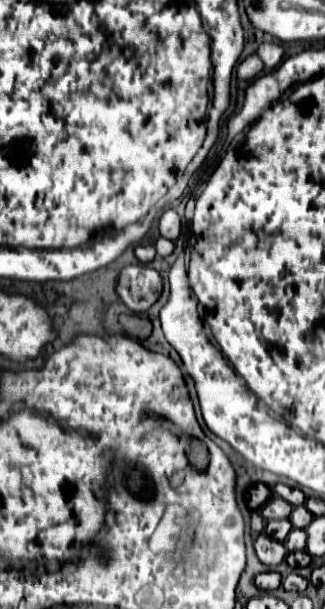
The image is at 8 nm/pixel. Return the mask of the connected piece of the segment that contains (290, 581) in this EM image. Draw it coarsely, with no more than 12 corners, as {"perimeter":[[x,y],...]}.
{"perimeter":[[292,572],[282,580],[287,591],[304,591],[309,580]]}

